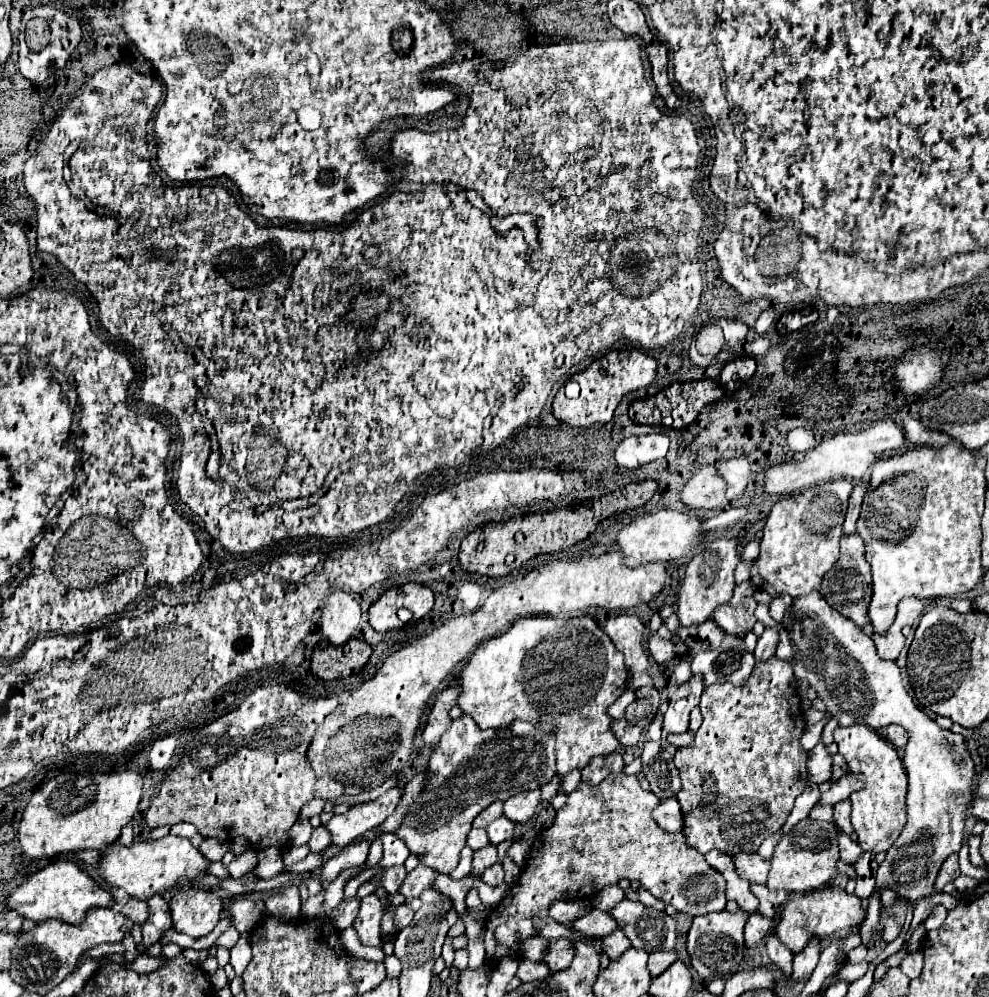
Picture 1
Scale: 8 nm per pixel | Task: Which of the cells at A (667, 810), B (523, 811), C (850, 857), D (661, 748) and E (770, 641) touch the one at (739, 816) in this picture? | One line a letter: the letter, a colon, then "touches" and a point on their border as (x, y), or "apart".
A: touches (682, 813)
B: apart
C: apart
D: touches (678, 772)
E: touches (766, 660)

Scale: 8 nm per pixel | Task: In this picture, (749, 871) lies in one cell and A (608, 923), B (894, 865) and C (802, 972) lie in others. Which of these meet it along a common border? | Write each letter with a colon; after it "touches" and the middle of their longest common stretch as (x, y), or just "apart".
A: apart
B: apart
C: apart

